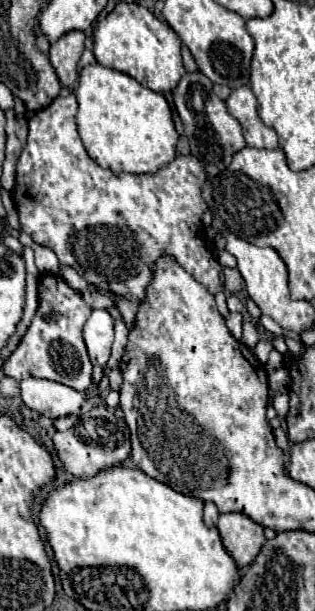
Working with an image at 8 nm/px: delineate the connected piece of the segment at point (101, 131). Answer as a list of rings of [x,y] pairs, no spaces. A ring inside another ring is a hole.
[[[92,64],[86,66],[80,72],[78,78],[78,88],[76,88],[76,98],[78,98],[78,114],[76,114],[76,124],[78,124],[78,134],[84,142],[84,148],[88,156],[102,168],[114,170],[114,172],[130,172],[130,174],[154,174],[160,168],[168,166],[176,158],[176,142],[178,142],[178,132],[172,122],[172,112],[166,102],[166,98],[142,84],[138,84],[134,78],[128,74],[116,72],[112,68]]]

